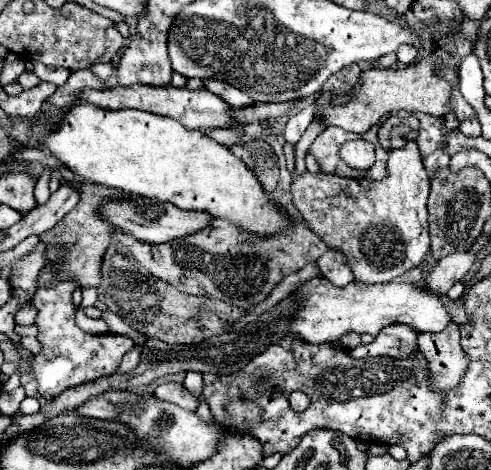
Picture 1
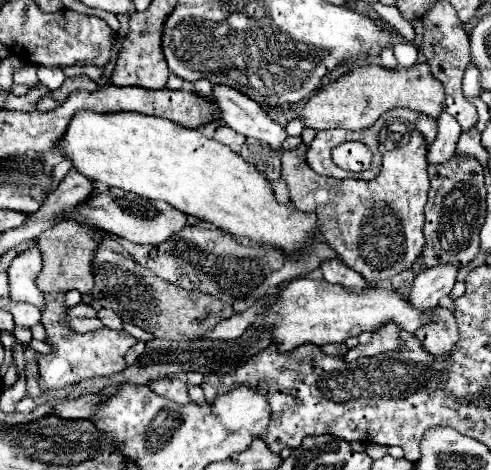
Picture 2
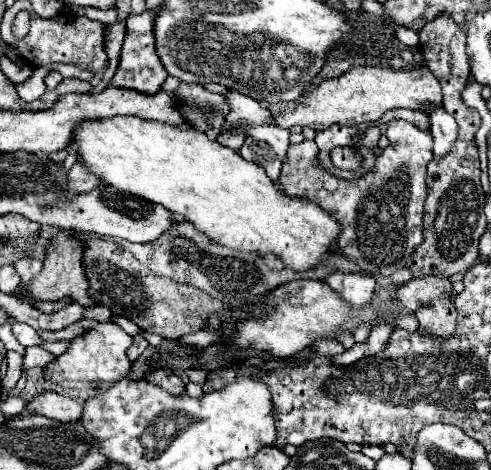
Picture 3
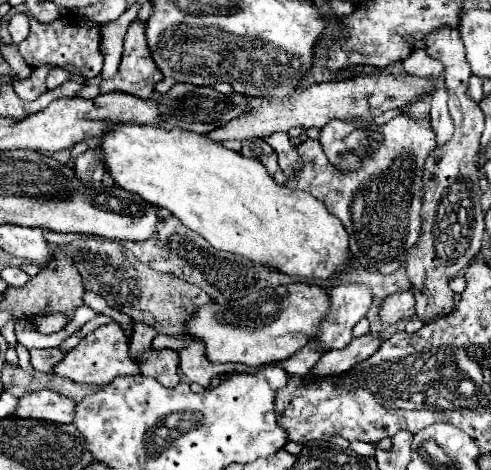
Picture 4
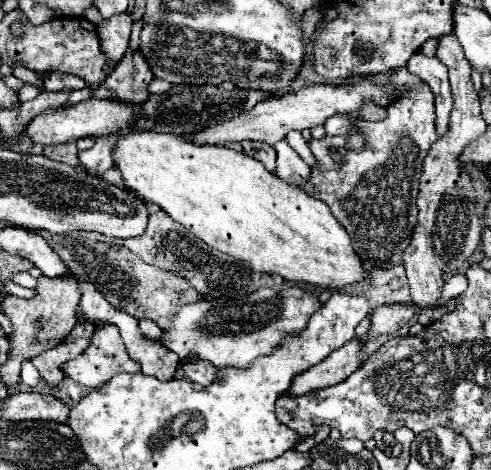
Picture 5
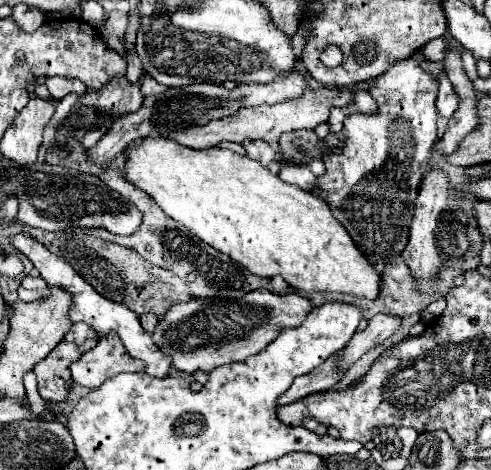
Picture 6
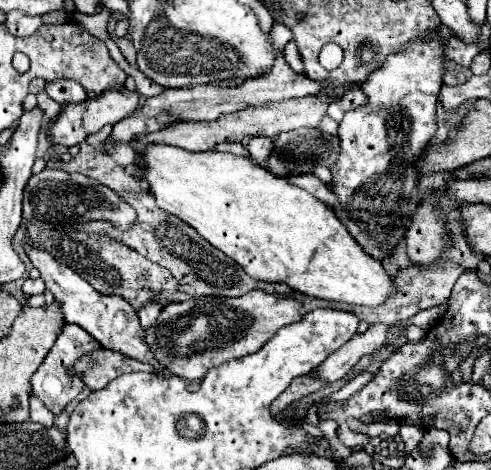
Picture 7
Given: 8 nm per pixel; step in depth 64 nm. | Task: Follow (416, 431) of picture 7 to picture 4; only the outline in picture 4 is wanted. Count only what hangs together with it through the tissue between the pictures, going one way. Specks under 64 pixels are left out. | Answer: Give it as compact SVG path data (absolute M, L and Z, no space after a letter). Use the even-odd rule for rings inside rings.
M400 430L394 438L392 438L392 442L394 442L394 450L404 450L406 454L410 452L410 438L412 438L412 434L408 434L406 430Z

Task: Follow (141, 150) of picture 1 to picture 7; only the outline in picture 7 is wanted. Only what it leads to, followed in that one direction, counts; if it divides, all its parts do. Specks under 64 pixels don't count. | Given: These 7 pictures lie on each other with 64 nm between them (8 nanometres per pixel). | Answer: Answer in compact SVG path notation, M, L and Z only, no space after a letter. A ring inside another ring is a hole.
M148 144L140 160L142 164L136 164L140 170L138 178L148 184L158 206L192 226L206 242L238 262L248 276L264 282L284 282L306 296L344 304L380 306L392 294L394 286L382 264L372 260L372 256L352 240L344 224L340 224L336 214L324 202L316 200L302 188L296 188L286 178L268 172L268 168L254 164L250 158L218 150L188 152L168 144Z

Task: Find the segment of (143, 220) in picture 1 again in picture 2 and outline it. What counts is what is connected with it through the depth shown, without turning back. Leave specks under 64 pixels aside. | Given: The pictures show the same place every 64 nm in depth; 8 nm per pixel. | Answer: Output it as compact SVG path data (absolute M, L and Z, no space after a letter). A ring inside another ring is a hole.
M110 188L102 194L94 194L92 198L82 202L80 206L76 206L72 210L72 218L80 220L84 224L96 226L108 234L126 238L130 242L152 244L152 246L162 244L172 234L180 232L184 226L190 224L188 216L184 216L184 212L176 212L176 208L172 208L170 204L164 204L160 200L144 200L142 196L132 196L130 192L114 190L114 188Z

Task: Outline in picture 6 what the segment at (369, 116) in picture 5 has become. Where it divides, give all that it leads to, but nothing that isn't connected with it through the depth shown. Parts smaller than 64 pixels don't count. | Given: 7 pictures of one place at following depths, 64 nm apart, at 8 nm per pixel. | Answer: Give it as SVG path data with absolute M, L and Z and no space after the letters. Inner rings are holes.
M364 90L356 92L354 102L352 102L350 106L352 106L352 108L356 108L356 112L362 112L362 114L372 114L372 112L378 112L376 102L374 102L374 100L372 100L372 96L370 96L368 92L364 92Z

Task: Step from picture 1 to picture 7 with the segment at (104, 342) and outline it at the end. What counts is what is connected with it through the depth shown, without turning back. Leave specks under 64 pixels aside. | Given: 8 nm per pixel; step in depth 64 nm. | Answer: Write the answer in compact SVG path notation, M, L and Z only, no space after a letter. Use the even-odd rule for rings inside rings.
M100 348L100 352L88 352L88 356L82 356L76 362L76 376L84 380L88 390L100 390L116 376L138 370L154 372L150 364L138 362L134 358L128 358L120 352L112 352L108 348Z

